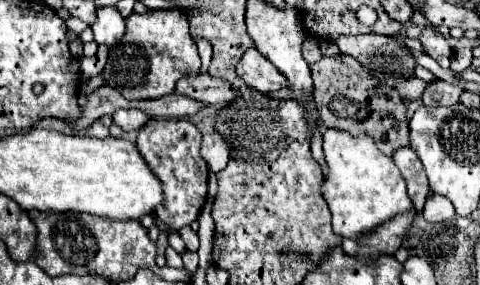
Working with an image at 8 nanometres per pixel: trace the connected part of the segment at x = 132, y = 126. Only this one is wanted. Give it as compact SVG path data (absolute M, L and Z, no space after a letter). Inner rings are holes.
M122 108L112 118L124 132L140 130L140 126L144 126L148 122L148 114L144 114L142 110L124 110Z

